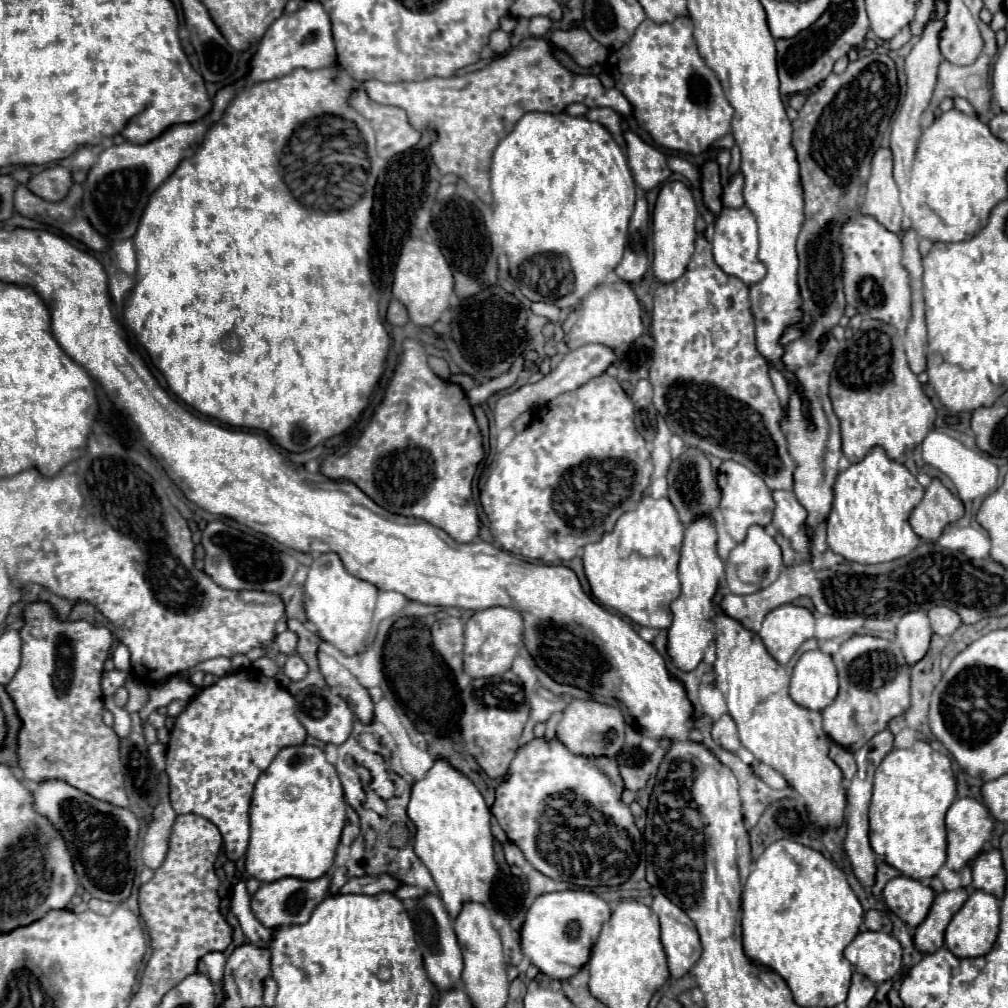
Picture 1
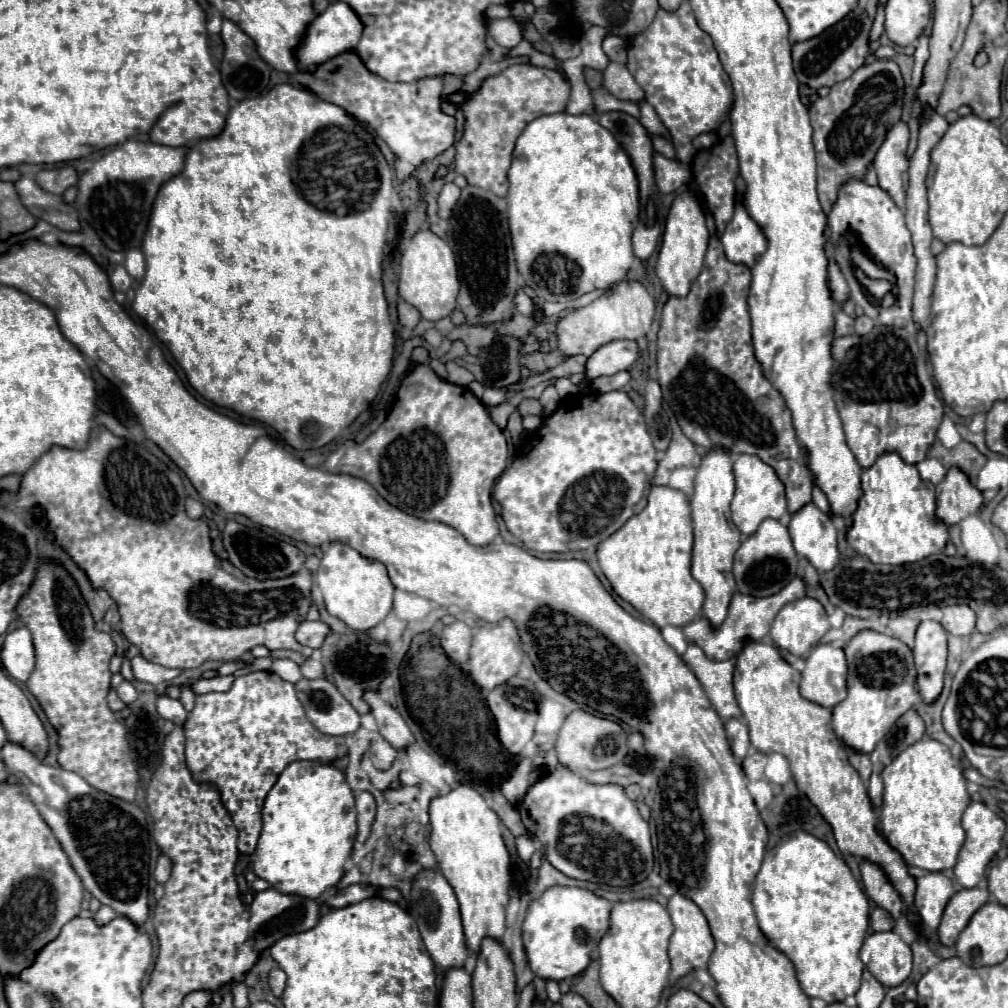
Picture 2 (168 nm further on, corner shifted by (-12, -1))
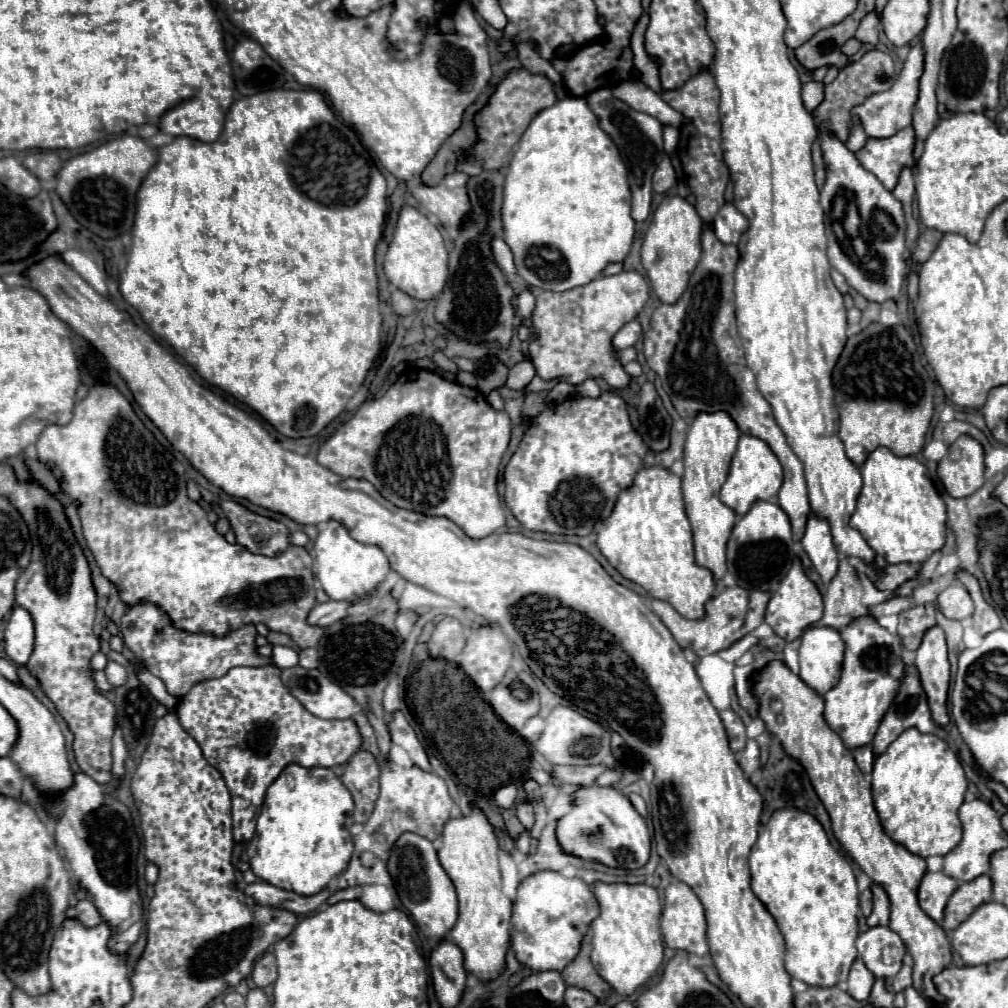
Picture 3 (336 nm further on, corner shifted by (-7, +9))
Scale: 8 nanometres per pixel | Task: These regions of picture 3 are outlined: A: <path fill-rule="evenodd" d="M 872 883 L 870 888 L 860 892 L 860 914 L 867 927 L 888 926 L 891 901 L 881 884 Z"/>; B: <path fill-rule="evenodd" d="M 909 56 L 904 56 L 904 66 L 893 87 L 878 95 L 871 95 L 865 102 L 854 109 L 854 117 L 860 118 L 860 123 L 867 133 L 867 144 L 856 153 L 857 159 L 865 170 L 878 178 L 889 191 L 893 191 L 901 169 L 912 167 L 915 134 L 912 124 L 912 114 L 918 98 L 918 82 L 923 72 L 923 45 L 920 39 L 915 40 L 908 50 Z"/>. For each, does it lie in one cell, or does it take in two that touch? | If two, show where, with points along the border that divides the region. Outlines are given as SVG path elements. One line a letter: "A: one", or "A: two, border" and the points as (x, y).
A: two, border (870, 888), (872, 910), (864, 918)
B: two, border (910, 127), (904, 127), (889, 138), (868, 138)

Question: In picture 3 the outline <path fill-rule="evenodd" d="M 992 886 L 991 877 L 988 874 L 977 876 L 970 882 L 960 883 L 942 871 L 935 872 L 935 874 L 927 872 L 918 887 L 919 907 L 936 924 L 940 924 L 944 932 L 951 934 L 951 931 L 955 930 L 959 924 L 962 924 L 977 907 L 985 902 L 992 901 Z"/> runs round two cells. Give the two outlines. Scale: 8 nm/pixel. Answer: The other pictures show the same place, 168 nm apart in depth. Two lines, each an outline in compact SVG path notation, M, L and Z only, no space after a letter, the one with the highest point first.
M940 871L931 874L931 872L927 872L918 887L919 907L936 924L941 924L945 905L959 885L960 882L947 876L947 873Z
M982 874L970 882L960 883L944 908L940 926L947 934L962 924L981 904L992 901L992 880Z

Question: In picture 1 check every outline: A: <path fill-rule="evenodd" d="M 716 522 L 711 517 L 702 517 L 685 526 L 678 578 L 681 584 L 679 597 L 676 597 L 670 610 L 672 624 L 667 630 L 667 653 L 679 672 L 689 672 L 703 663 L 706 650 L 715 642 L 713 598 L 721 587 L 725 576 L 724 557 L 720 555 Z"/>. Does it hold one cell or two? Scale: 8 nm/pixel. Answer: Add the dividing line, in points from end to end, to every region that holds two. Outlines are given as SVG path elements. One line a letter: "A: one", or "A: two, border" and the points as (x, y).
A: one

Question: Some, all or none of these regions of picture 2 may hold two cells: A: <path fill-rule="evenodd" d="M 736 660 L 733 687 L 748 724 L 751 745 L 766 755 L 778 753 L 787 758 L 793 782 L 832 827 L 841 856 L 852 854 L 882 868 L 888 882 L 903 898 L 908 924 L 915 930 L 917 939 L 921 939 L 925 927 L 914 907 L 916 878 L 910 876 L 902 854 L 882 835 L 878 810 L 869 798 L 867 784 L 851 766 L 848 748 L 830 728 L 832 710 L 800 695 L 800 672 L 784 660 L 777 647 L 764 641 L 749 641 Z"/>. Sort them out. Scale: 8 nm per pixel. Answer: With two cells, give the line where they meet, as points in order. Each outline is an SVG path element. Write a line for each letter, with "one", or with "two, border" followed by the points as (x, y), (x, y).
A: one

